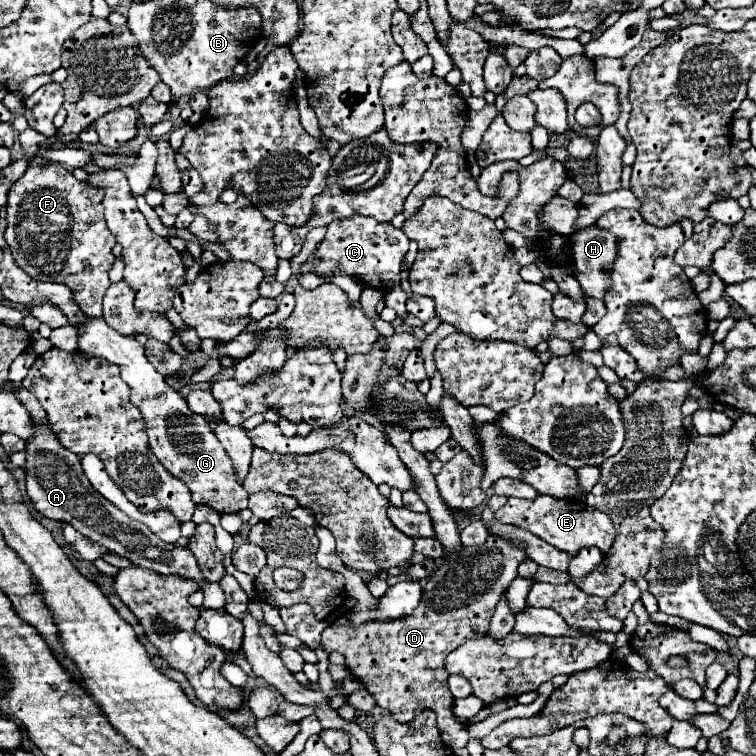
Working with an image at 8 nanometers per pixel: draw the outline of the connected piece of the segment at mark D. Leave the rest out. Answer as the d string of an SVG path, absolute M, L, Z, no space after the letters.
M491 534L483 546L463 548L451 560L441 562L433 572L433 576L429 578L419 606L407 618L401 618L399 622L387 622L387 626L383 626L367 618L365 606L357 606L349 614L341 616L339 620L335 620L331 626L323 630L321 646L327 652L335 650L343 654L349 672L375 696L379 706L389 710L391 714L403 714L403 716L395 716L399 722L409 722L421 710L431 708L437 714L437 726L441 730L443 742L447 742L447 746L451 746L453 750L463 748L469 742L469 734L467 730L463 730L463 726L457 722L453 714L453 694L447 688L449 674L443 674L445 656L449 654L449 650L455 650L467 638L485 636L491 624L495 602L499 600L499 594L503 594L503 590L507 590L507 586L513 582L513 578L517 576L517 566L523 560L527 560L527 552L523 550L523 546L515 544L513 540Z

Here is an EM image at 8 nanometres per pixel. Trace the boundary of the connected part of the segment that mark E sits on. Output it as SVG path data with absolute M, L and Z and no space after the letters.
M537 496L535 500L525 498L509 498L507 504L495 512L495 518L503 524L513 524L533 532L535 536L543 538L551 546L569 552L575 556L583 546L597 546L601 552L609 550L615 538L615 530L607 514L587 508L583 502L569 502L551 496Z

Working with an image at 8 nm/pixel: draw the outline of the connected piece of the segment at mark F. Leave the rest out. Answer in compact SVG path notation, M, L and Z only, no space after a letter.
M59 164L47 166L29 166L27 172L11 186L9 200L7 200L7 230L5 240L11 248L11 254L21 266L25 274L35 280L51 280L67 284L73 290L73 300L79 304L83 314L87 316L101 316L101 302L109 288L107 272L115 260L111 248L115 244L115 236L107 230L103 218L103 206L99 202L103 194L99 190L91 190L85 182L79 182L69 170Z

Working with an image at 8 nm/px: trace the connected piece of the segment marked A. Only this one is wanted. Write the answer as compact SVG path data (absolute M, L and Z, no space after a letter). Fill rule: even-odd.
M31 392L15 394L15 396L19 398L19 402L23 402L23 406L27 408L33 420L33 436L27 440L27 446L25 446L25 454L27 454L25 484L27 484L27 494L31 498L33 508L45 518L71 524L77 532L81 532L89 540L99 542L109 552L115 552L131 560L135 566L149 568L159 574L179 574L185 578L195 578L201 588L203 574L191 550L175 546L175 544L165 544L163 540L155 538L155 534L151 534L147 526L141 526L141 522L127 518L121 510L111 506L111 502L107 502L83 474L81 458L59 444L59 440L51 432L47 414L37 402L37 398ZM149 552L153 552L151 556L155 558L149 558Z

